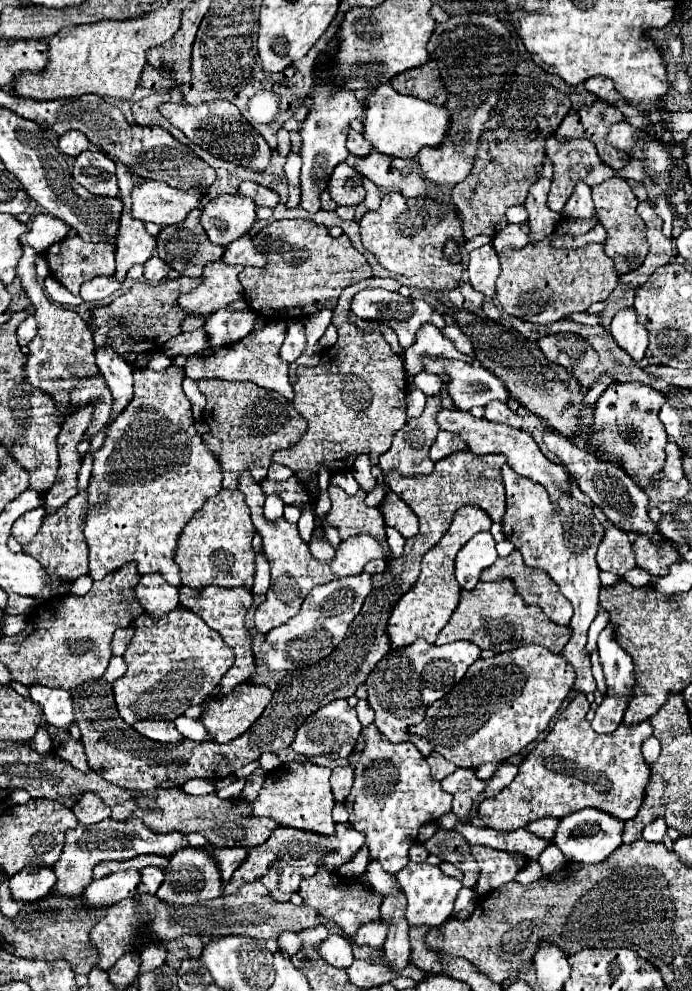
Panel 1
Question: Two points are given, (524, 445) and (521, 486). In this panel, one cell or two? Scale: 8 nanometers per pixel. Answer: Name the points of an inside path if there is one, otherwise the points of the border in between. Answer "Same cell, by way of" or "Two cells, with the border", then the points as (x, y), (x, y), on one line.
Two cells, with the border (507, 464), (513, 471), (545, 487), (552, 502), (561, 503), (562, 498), (572, 496)

